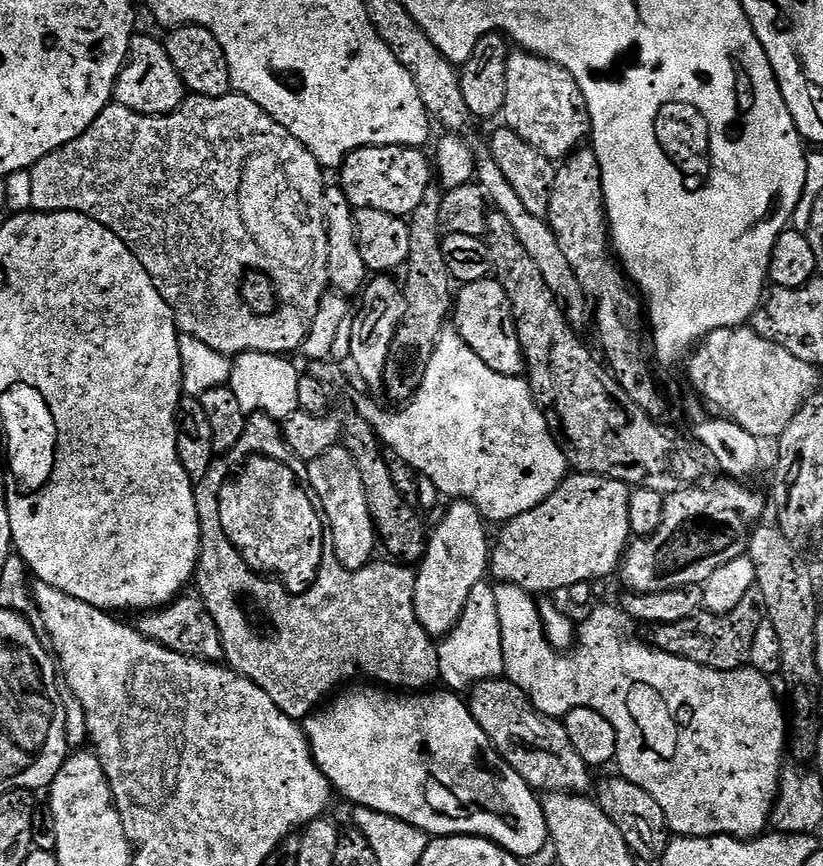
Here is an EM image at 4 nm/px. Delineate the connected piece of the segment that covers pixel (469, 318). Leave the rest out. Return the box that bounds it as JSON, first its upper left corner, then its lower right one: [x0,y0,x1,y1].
[454,278,525,376]

